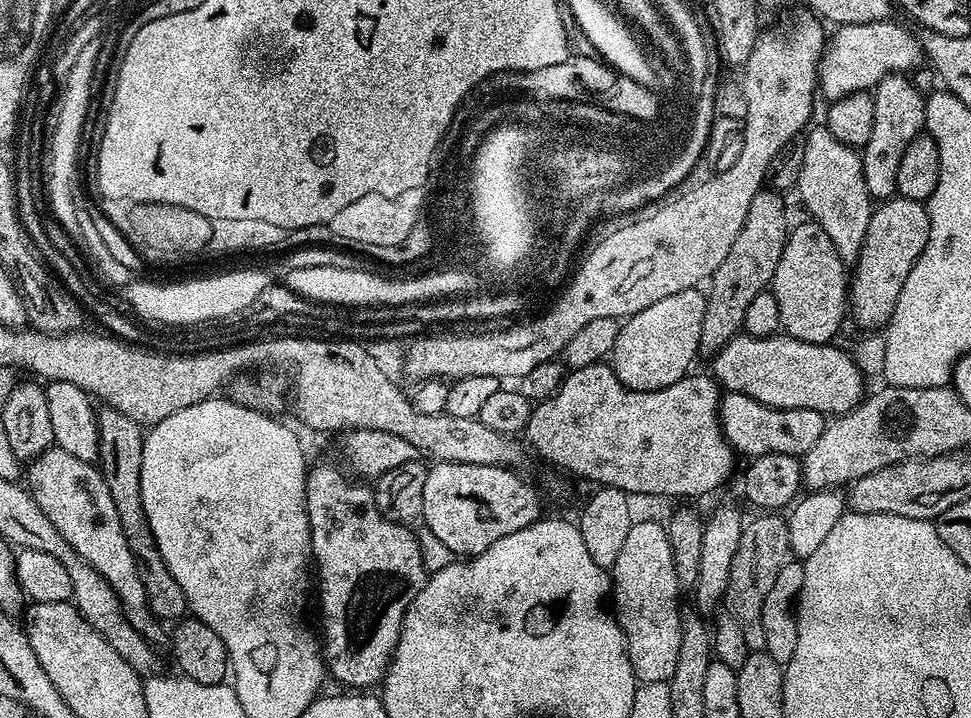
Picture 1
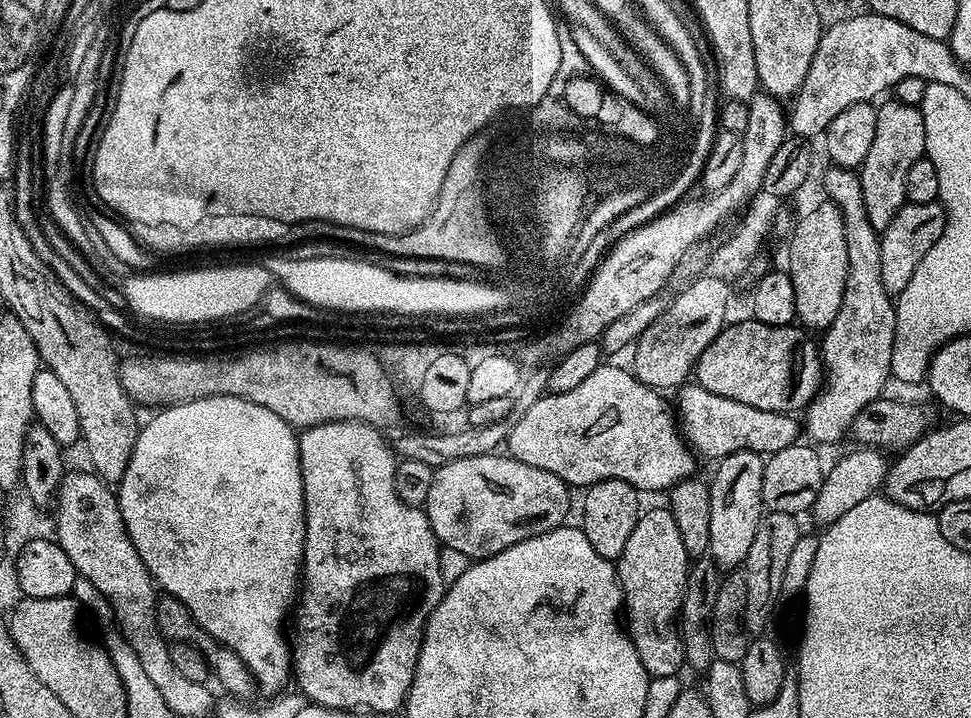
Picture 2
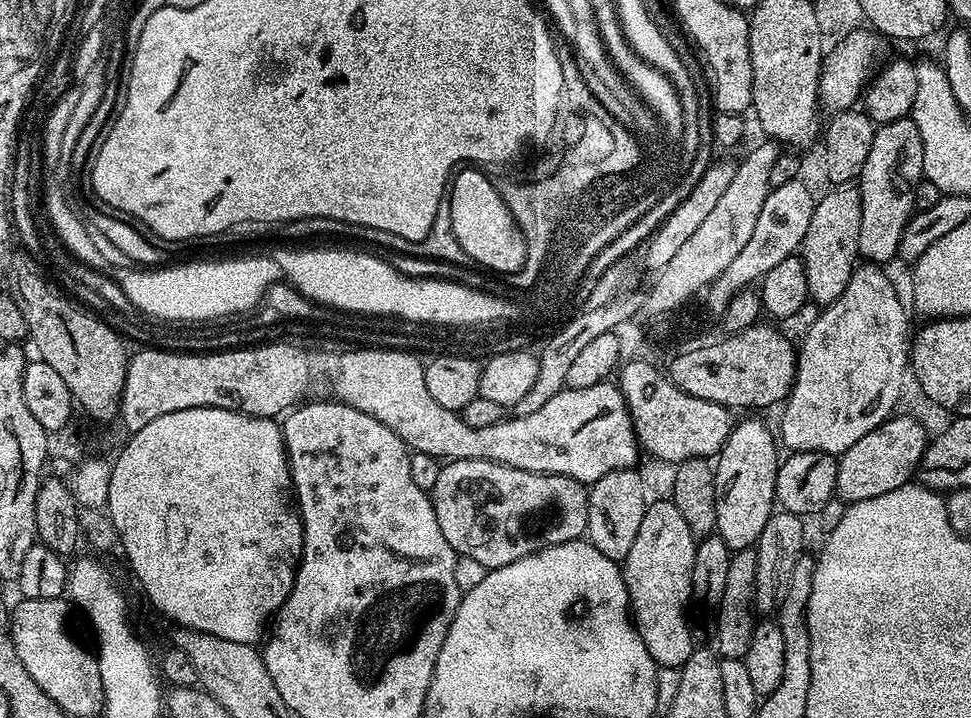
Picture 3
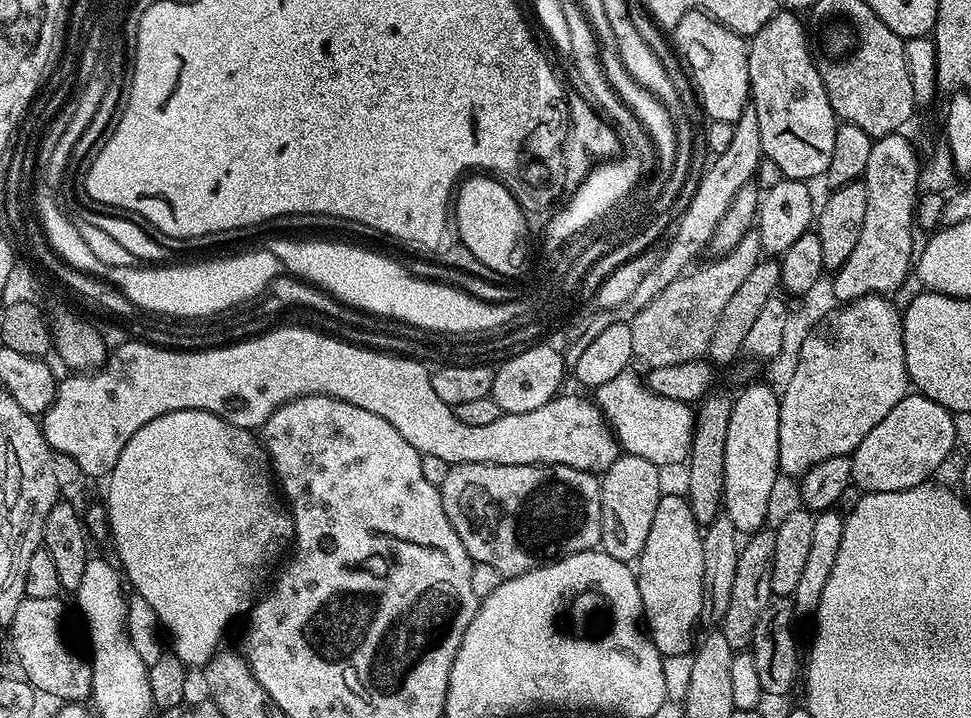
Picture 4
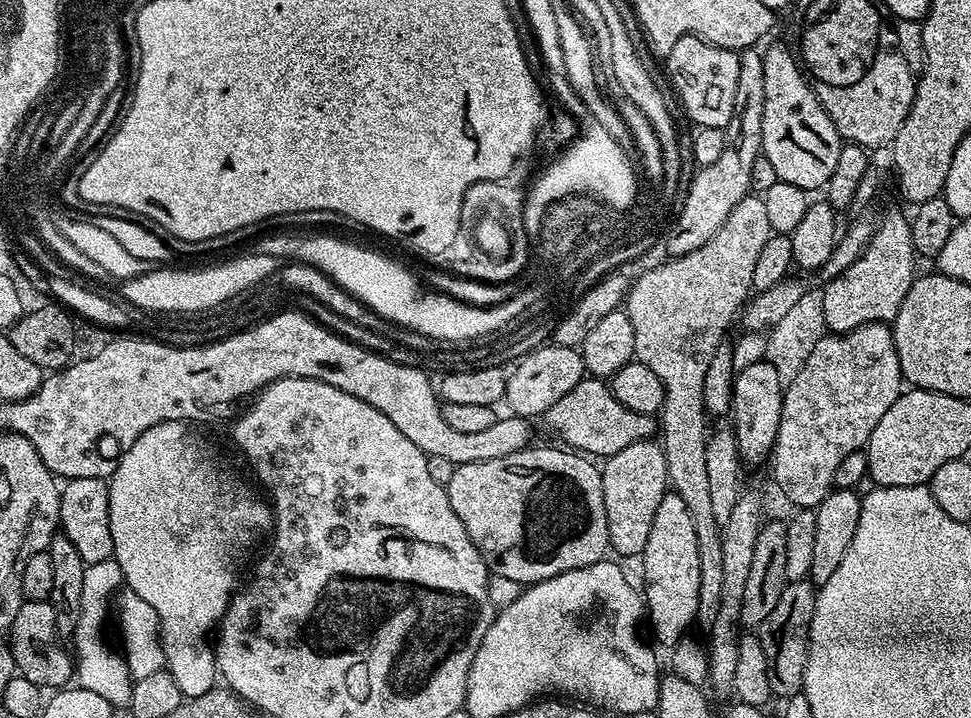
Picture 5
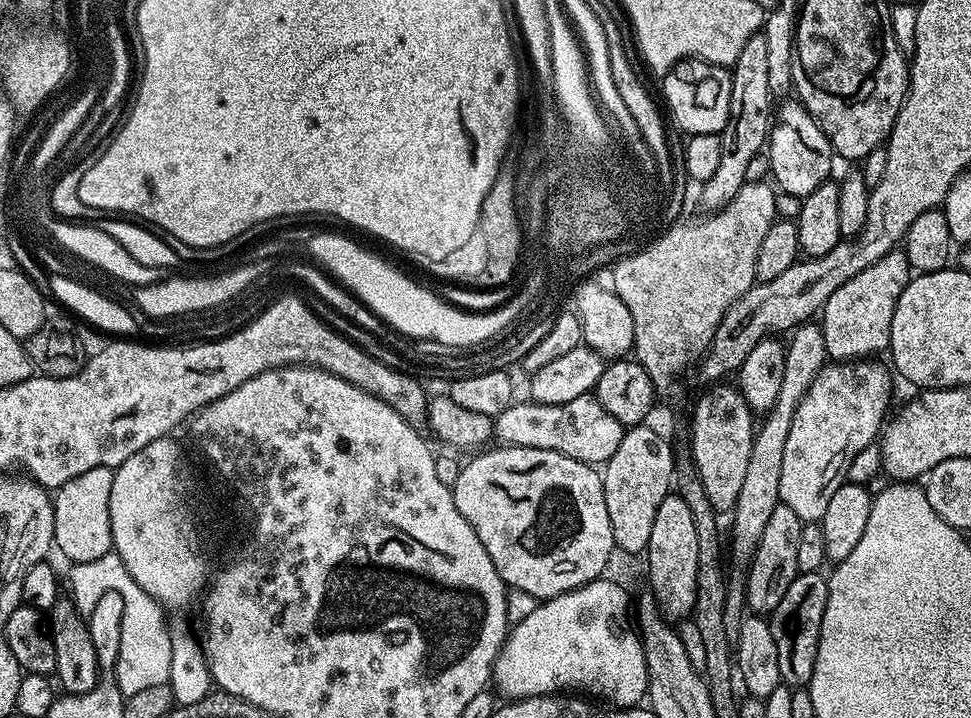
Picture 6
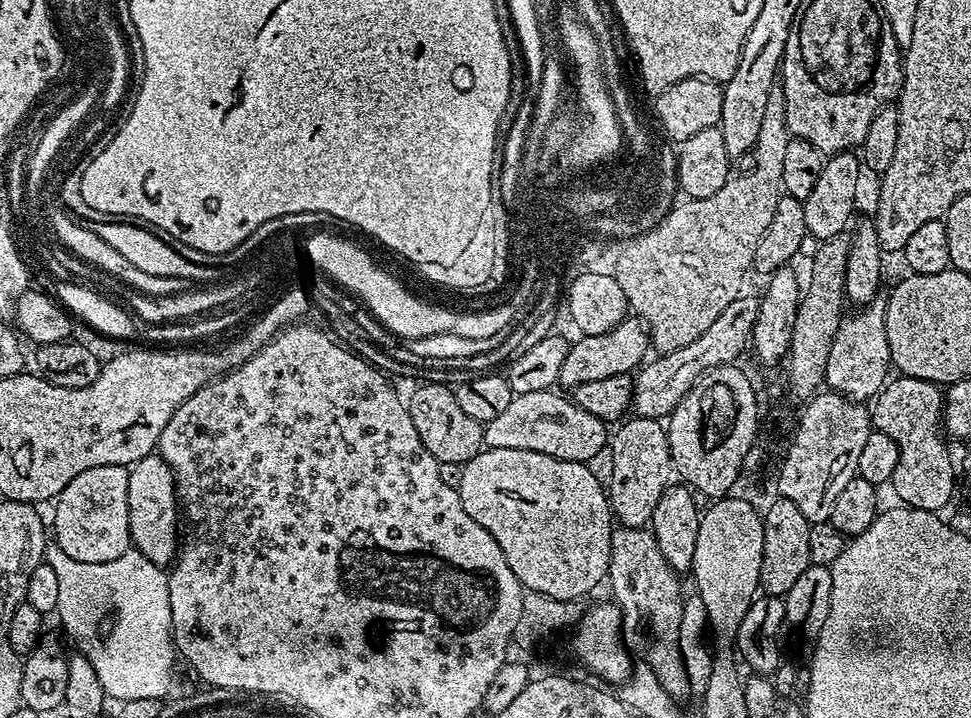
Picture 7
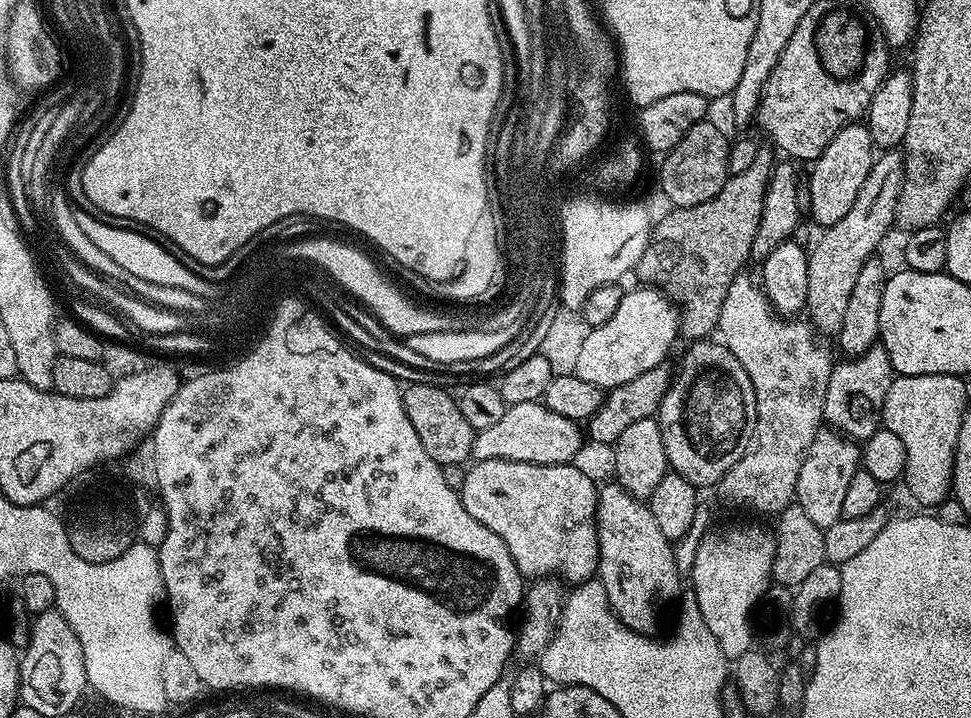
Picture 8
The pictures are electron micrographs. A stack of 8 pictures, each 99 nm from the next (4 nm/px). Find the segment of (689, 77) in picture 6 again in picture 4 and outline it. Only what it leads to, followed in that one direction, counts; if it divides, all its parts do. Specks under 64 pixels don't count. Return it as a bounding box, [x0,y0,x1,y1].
[670,12,750,124]

